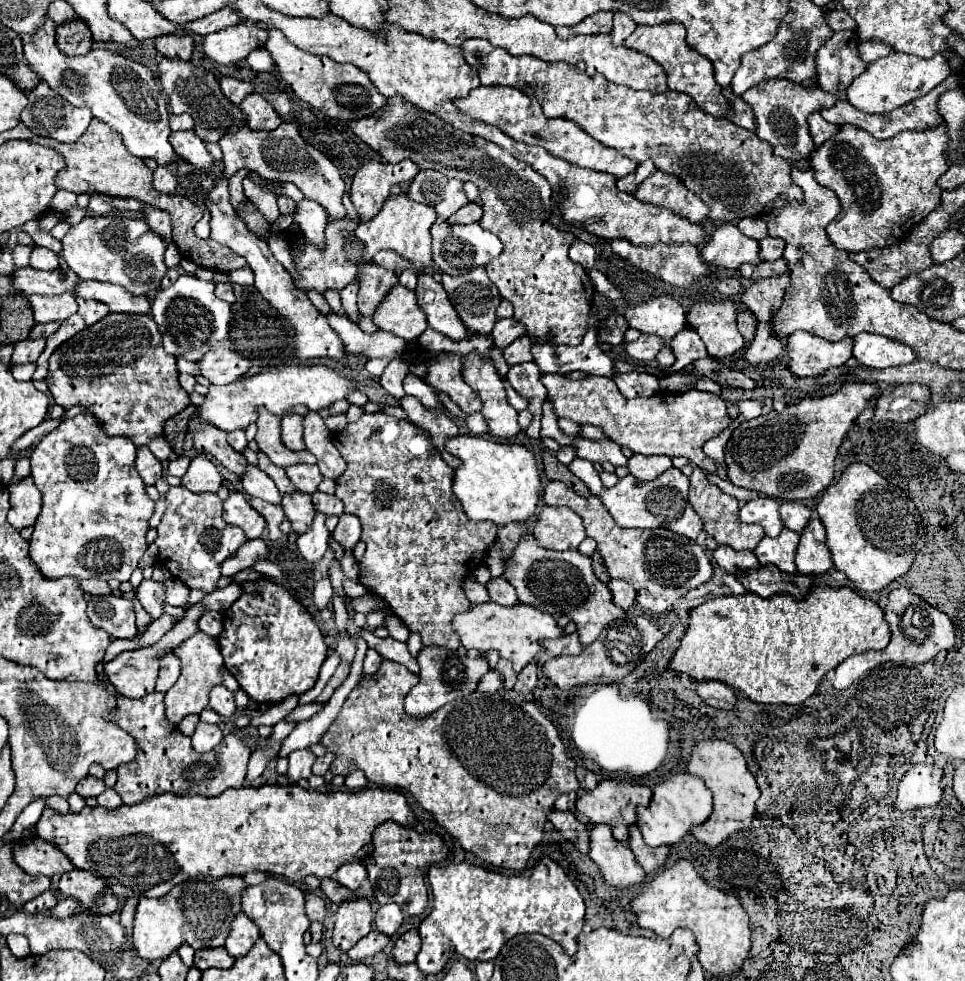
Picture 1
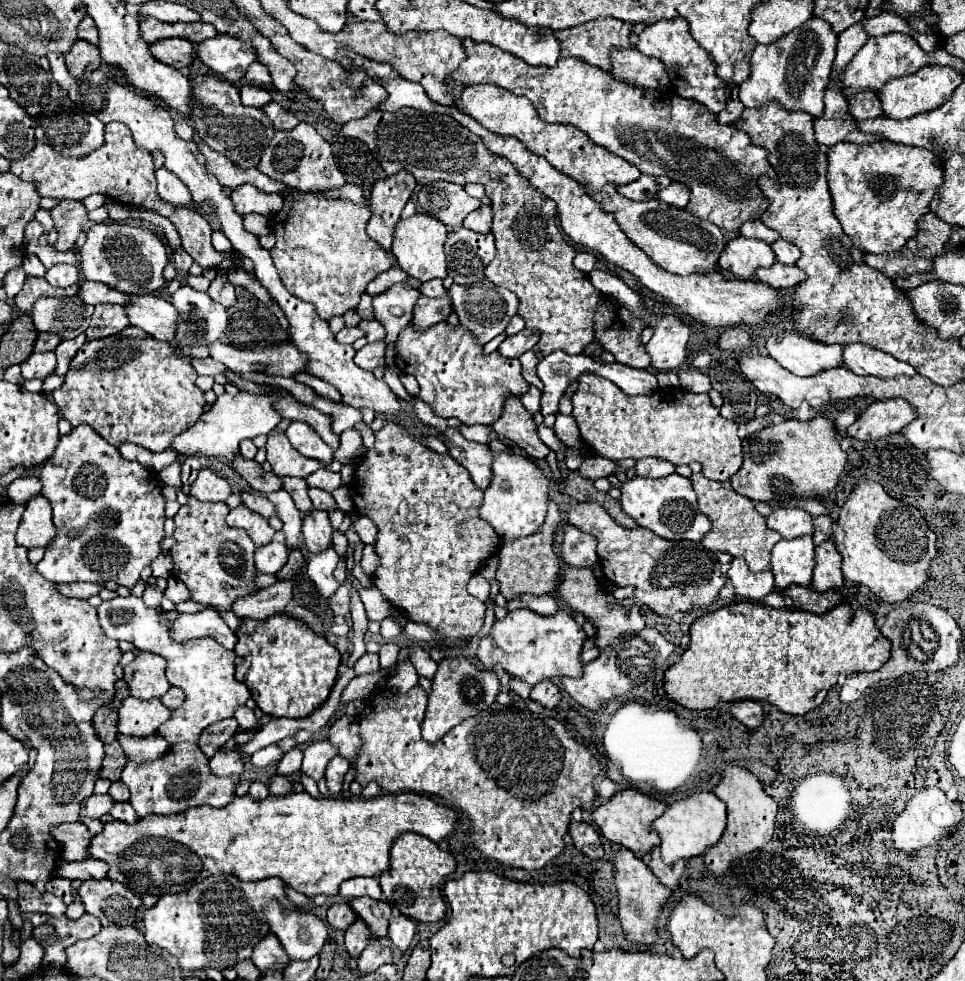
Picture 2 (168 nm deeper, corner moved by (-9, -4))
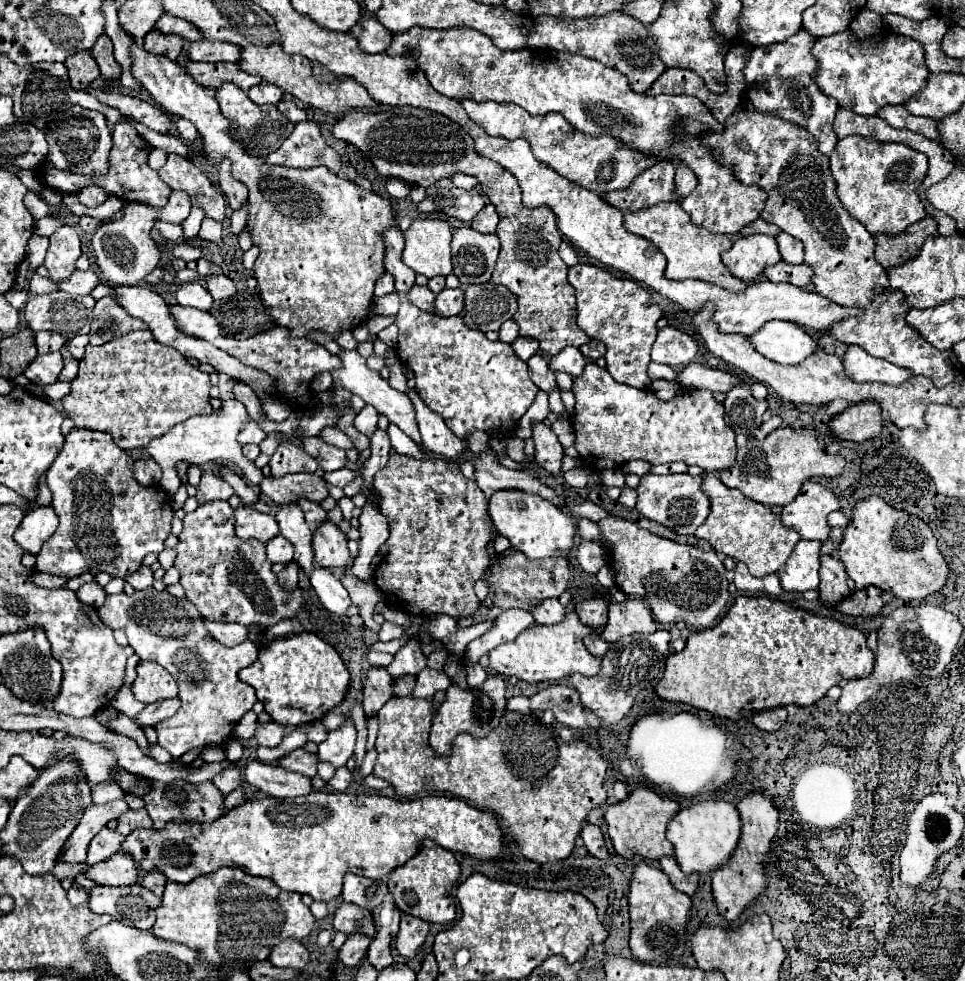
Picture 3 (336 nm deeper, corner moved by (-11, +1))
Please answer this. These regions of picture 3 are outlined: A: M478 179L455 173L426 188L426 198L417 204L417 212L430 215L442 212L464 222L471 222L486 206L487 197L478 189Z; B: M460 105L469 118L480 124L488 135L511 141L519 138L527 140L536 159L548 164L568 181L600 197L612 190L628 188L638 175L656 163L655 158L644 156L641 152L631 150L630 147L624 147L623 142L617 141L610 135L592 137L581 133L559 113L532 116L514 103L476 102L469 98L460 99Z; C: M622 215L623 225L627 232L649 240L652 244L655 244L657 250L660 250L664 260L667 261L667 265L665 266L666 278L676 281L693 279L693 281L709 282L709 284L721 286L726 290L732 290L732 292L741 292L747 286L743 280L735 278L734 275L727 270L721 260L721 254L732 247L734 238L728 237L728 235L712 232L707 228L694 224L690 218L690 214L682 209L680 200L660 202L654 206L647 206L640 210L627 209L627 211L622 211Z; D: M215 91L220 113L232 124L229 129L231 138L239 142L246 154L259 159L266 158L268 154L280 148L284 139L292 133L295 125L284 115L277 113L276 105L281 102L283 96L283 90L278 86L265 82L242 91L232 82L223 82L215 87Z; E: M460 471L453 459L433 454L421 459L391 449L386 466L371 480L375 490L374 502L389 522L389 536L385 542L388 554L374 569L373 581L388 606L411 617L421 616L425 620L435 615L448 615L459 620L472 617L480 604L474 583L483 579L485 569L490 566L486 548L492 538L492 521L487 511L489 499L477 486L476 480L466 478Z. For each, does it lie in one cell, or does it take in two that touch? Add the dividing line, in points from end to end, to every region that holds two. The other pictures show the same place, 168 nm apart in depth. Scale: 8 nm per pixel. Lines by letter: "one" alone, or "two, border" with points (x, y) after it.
A: two, border (450, 178), (455, 185), (463, 189), (477, 187)
B: one
C: one
D: two, border (246, 91), (245, 93), (258, 105), (264, 103), (273, 103), (275, 105)
E: one

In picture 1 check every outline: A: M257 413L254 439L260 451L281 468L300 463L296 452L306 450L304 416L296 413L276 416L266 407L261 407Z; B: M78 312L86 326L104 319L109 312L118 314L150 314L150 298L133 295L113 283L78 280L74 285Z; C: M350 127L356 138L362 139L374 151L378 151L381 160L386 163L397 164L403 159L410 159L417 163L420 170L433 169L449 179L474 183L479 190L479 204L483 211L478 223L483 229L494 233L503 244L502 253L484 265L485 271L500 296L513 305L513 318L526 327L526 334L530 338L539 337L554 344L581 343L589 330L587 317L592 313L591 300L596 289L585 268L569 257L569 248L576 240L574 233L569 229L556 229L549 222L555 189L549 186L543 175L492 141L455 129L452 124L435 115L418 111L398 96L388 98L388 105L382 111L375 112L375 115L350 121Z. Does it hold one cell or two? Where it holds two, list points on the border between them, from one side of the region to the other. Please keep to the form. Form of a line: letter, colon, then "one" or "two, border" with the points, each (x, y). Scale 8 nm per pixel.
A: two, border (282, 416), (279, 424), (280, 439), (288, 448), (295, 452)
B: two, border (76, 297), (96, 299), (102, 302), (109, 311)
C: one

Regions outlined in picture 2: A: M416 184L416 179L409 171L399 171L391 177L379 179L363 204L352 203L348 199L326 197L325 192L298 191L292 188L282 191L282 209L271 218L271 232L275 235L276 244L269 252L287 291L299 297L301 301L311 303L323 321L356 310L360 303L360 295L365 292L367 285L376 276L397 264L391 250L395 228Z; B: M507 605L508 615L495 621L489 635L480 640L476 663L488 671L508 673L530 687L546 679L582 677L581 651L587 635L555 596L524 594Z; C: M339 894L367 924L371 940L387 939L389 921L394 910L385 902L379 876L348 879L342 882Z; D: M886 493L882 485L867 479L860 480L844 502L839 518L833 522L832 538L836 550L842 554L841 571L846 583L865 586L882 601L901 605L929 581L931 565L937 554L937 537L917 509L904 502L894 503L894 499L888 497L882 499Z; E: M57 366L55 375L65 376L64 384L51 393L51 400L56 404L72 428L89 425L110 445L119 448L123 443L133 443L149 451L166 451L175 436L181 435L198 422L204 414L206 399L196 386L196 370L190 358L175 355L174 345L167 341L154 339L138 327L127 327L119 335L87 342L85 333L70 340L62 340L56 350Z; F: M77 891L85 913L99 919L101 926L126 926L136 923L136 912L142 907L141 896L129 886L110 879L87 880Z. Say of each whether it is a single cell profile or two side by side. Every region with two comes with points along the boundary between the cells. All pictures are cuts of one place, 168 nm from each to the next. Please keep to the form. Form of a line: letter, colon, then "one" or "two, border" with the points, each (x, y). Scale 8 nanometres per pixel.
A: two, border (367, 200), (370, 217), (366, 223), (366, 233), (391, 255)
B: two, border (561, 606), (555, 613), (547, 616), (535, 613), (528, 608), (517, 608), (509, 611)
C: two, border (384, 900), (362, 896), (348, 901)
D: one
E: two, border (86, 342), (70, 359), (65, 376)
F: one

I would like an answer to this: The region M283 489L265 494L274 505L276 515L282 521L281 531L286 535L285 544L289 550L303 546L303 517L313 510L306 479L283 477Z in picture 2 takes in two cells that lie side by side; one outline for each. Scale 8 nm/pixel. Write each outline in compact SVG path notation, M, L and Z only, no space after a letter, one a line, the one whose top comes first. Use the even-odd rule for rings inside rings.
M283 477L283 488L288 491L290 498L296 504L296 508L305 516L313 510L313 503L308 492L306 479L300 477Z
M284 488L267 493L265 496L274 505L276 515L283 523L284 527L281 531L286 535L286 546L289 550L301 548L303 546L302 525L305 515L296 508L296 504Z

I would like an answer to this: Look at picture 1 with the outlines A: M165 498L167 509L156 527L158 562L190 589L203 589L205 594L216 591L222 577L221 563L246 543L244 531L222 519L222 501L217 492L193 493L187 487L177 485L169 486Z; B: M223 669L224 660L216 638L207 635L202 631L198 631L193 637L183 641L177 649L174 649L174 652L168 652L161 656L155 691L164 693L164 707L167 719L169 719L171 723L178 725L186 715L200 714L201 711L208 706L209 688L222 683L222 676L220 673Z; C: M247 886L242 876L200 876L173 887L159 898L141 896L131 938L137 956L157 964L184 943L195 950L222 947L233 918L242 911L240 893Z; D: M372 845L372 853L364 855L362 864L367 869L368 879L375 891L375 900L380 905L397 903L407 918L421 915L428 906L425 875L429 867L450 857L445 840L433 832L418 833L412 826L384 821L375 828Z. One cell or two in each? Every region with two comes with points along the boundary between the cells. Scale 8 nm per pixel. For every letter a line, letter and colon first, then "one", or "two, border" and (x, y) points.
A: one
B: two, border (174, 651), (174, 654), (180, 661), (179, 677), (166, 693)
C: one
D: one

